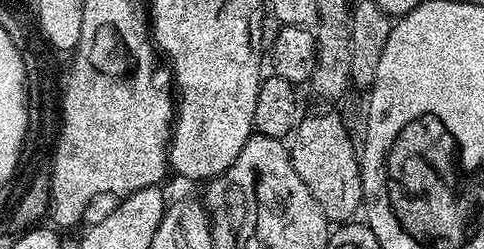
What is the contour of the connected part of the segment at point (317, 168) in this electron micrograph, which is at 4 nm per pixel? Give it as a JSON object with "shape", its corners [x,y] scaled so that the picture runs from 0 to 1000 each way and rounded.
{"shape":[[[636,462],[630,478],[626,466],[626,474],[614,490],[607,554],[599,574],[599,618],[616,711],[624,711],[624,727],[632,727],[632,759],[640,759],[649,807],[657,807],[665,855],[680,888],[694,904],[709,900],[733,867],[727,863],[733,847],[742,851],[746,843],[752,747],[744,723],[740,590],[738,578],[736,590],[727,578],[727,558],[719,546],[719,510],[698,466]]]}

